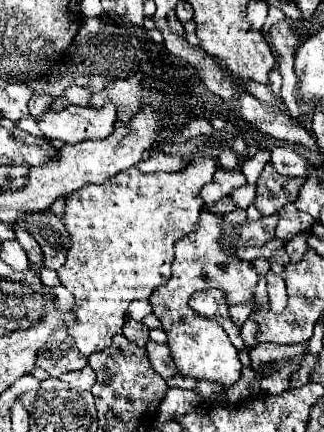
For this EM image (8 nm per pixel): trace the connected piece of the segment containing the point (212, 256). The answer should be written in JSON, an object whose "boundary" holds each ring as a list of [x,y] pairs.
{"boundary":[[[202,211],[198,229],[176,243],[172,279],[168,281],[166,287],[154,291],[150,303],[154,307],[156,317],[162,323],[164,333],[168,335],[168,347],[178,367],[178,373],[182,377],[194,377],[198,381],[208,379],[224,387],[230,387],[240,379],[242,365],[238,361],[238,351],[234,349],[228,335],[216,321],[202,319],[194,315],[188,307],[188,299],[192,297],[192,293],[202,289],[224,291],[228,303],[246,303],[256,293],[258,273],[252,269],[250,263],[238,261],[230,251],[224,251],[220,243],[220,229],[224,227],[226,225],[222,221],[222,215]]]}

